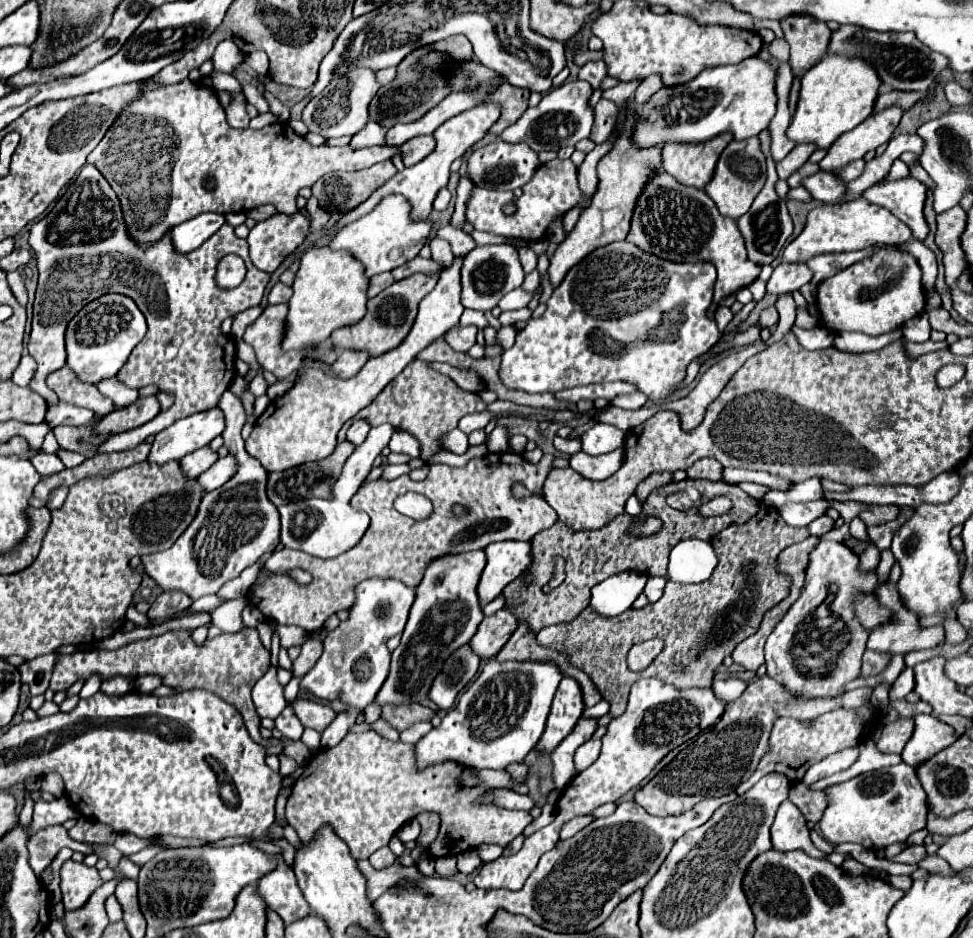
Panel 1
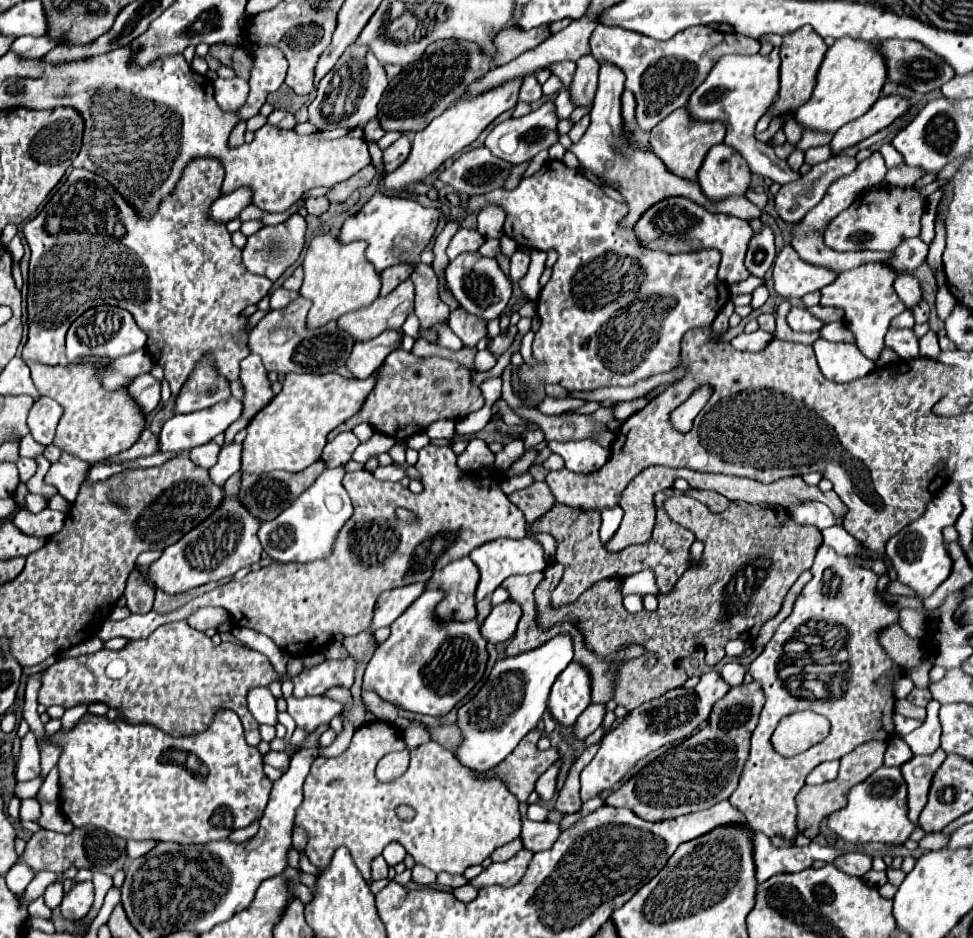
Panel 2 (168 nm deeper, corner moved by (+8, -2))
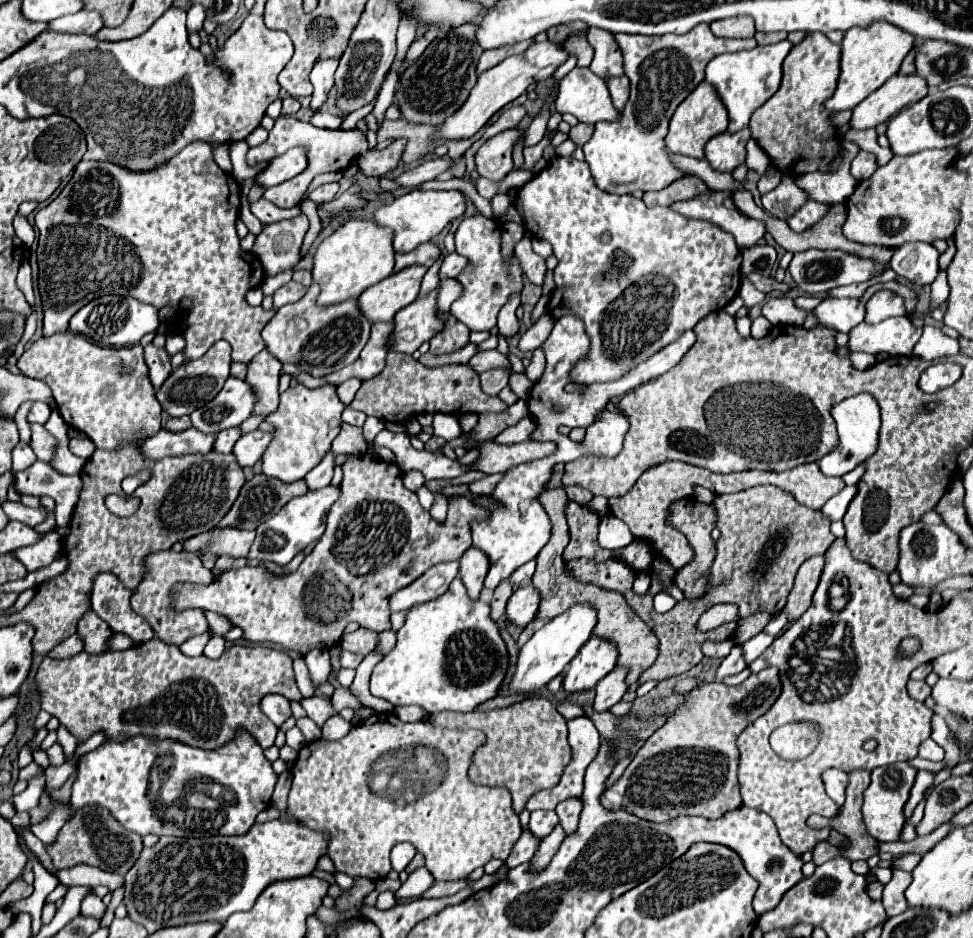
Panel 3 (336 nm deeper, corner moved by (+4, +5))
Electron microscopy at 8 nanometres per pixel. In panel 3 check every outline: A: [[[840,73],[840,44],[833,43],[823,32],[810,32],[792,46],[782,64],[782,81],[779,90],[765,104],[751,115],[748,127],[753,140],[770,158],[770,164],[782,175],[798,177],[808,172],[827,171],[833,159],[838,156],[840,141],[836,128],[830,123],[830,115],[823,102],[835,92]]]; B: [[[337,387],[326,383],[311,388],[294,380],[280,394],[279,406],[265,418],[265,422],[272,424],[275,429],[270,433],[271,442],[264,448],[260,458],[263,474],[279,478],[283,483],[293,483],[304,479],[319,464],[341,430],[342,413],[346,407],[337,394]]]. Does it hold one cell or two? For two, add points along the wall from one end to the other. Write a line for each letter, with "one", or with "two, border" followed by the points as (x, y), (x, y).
A: one
B: one

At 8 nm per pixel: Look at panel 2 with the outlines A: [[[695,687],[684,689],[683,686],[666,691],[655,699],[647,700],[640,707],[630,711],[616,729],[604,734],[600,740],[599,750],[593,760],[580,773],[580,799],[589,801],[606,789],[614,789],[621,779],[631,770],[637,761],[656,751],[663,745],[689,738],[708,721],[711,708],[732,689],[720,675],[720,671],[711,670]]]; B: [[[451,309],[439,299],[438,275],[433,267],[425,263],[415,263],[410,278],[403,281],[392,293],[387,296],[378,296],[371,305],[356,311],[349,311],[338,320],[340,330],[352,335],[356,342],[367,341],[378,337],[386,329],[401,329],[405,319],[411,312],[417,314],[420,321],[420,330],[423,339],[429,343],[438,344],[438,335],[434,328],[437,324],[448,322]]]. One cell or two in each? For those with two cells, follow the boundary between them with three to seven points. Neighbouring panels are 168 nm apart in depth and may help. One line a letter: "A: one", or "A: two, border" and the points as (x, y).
A: one
B: two, border (410, 278), (415, 292), (414, 311)

